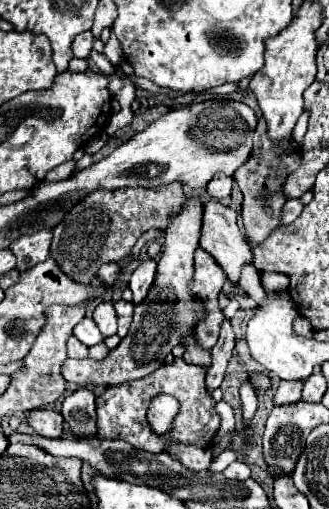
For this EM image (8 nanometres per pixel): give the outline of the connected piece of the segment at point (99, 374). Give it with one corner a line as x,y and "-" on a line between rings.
199,197
185,199
181,211
169,221
169,227
165,229
163,257
157,265
155,283
147,299
135,307
133,323
127,337
103,361
67,359
61,367
61,375
69,383
85,387
85,385
119,385
133,379
141,379
153,373
157,367
161,367
165,363
165,355
169,355
175,345
181,345
181,335
185,335
185,331
191,331
197,319
205,315
201,301
193,299
193,295
189,293
189,279
193,277
193,253
199,247
201,215
203,215
201,199

